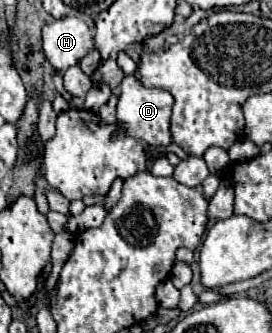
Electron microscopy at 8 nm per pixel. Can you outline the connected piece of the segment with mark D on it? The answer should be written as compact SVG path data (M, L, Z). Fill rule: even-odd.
M125 76L119 84L119 102L117 102L117 122L125 134L147 142L149 146L167 146L171 144L169 118L171 118L173 98L167 90L147 90L135 76Z

